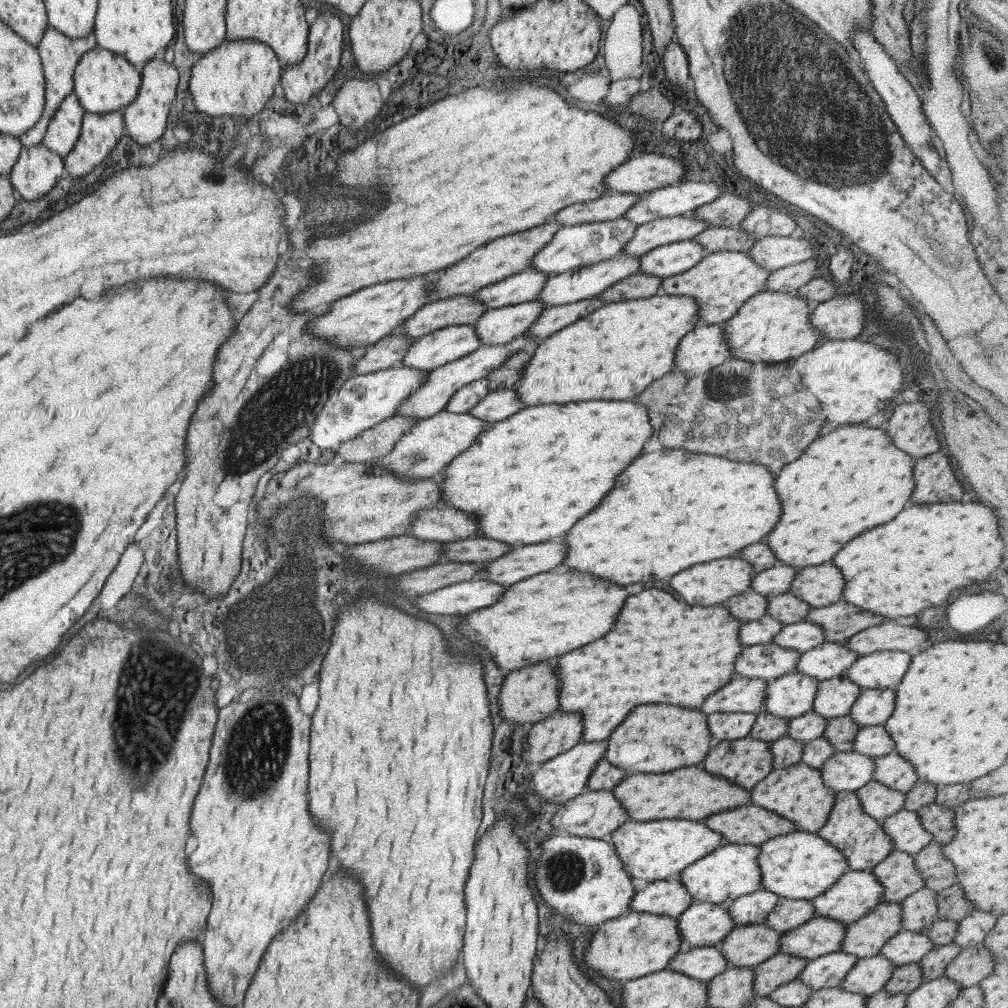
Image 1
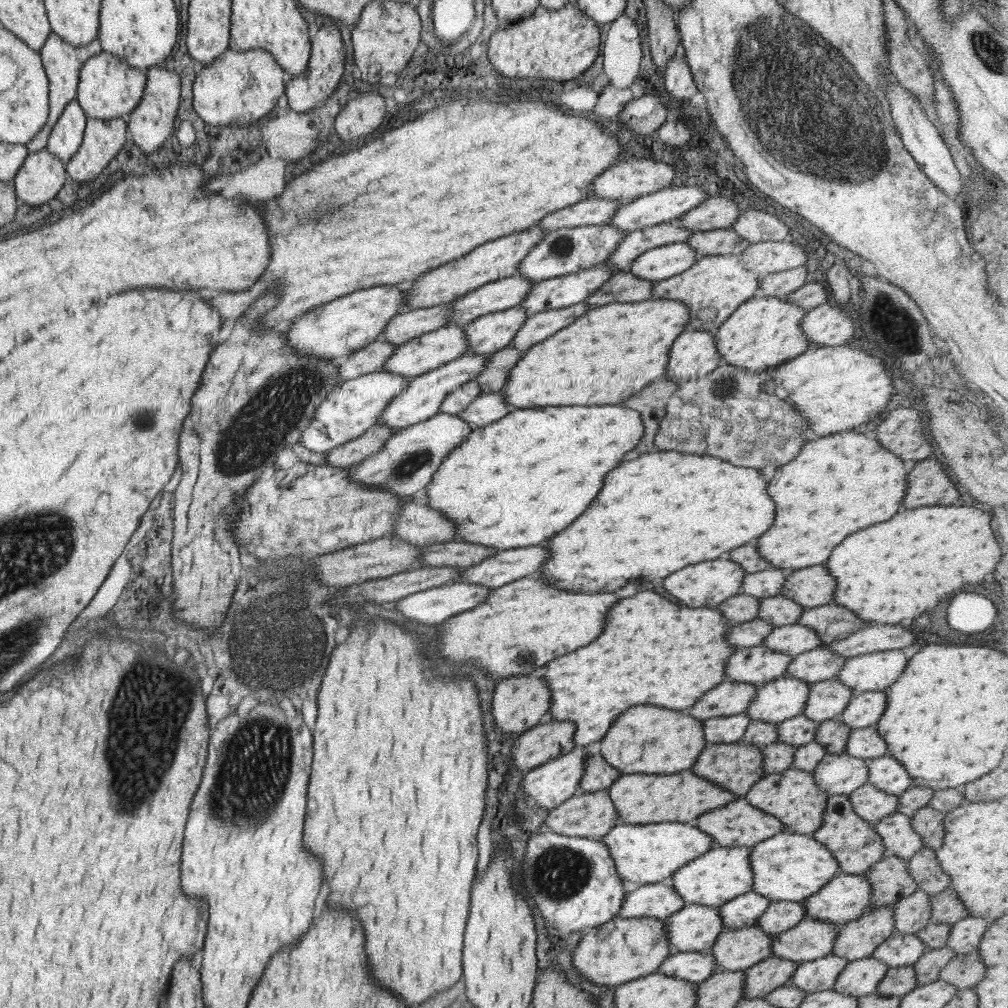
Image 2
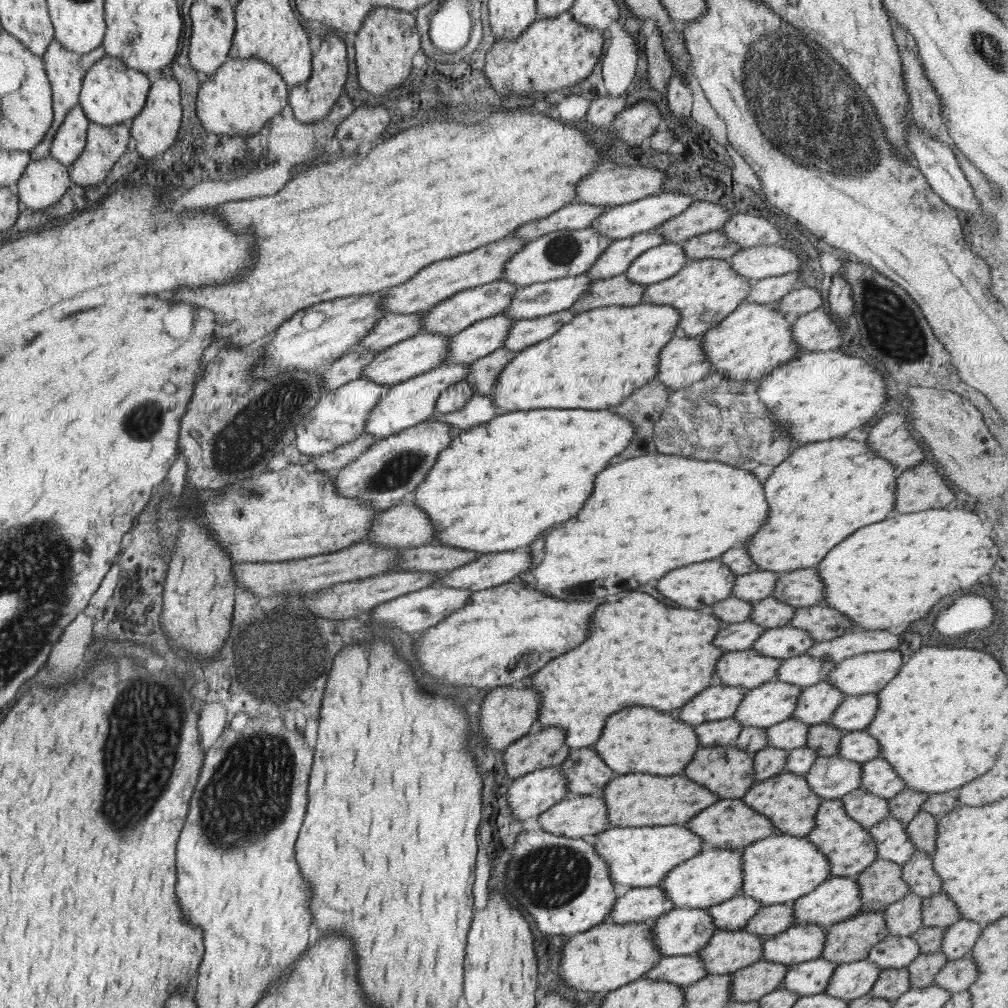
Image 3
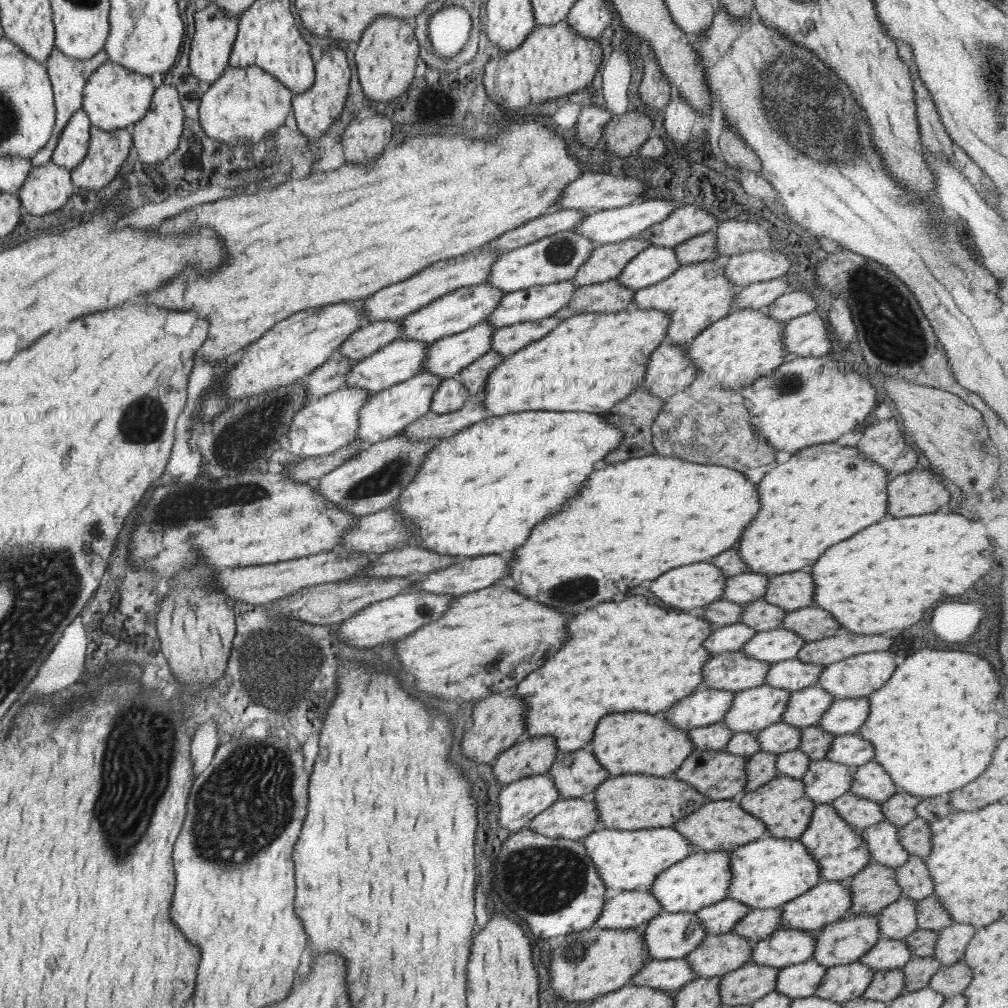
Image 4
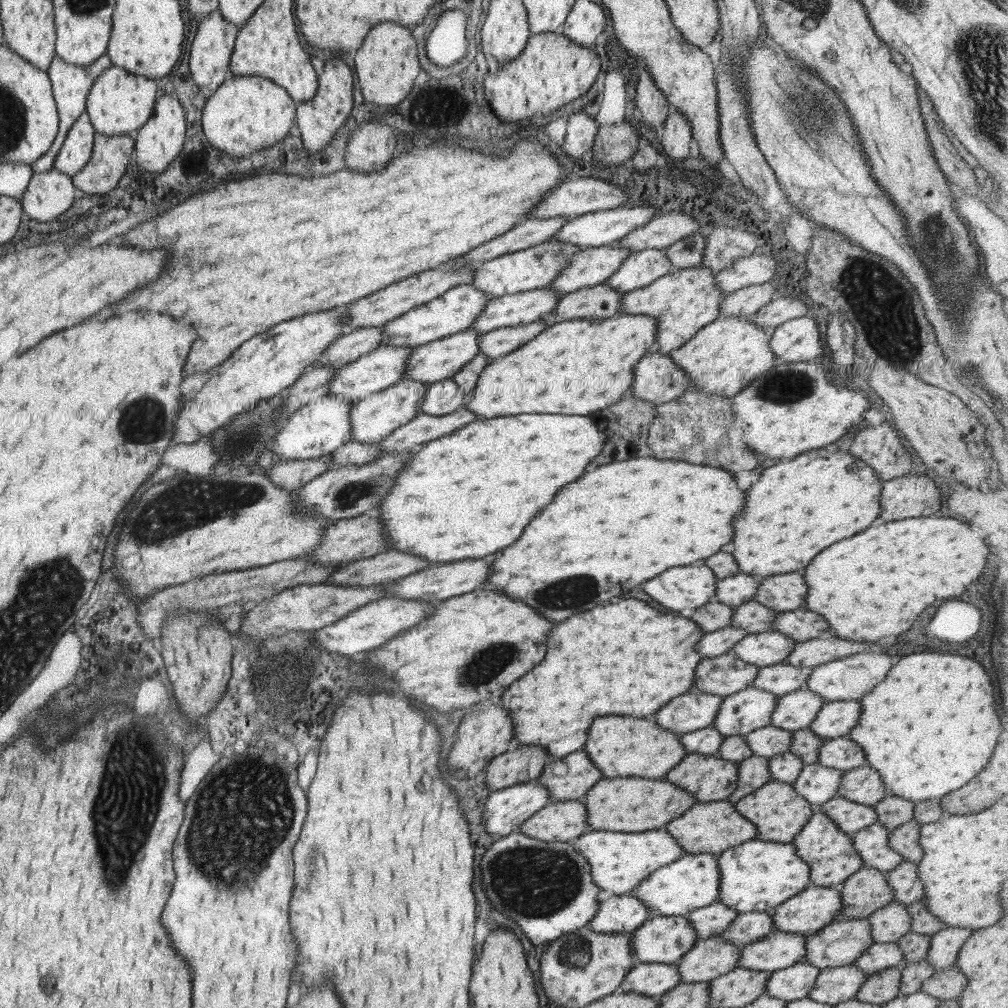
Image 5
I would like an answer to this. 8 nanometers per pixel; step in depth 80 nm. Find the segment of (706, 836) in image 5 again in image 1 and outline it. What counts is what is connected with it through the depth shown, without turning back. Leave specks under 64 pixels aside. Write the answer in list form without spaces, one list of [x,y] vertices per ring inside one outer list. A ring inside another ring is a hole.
[[[739,805],[705,817],[701,820],[704,826],[722,836],[723,843],[760,845],[774,836],[784,835],[796,830],[786,818],[765,810],[759,806]]]

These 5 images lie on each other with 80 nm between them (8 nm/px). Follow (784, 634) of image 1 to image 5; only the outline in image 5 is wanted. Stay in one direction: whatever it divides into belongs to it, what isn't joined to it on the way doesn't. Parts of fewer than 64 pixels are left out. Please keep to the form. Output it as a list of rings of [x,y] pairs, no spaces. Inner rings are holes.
[[[767,630],[747,633],[730,648],[729,653],[747,664],[761,668],[783,662],[794,644],[795,640],[784,634]]]

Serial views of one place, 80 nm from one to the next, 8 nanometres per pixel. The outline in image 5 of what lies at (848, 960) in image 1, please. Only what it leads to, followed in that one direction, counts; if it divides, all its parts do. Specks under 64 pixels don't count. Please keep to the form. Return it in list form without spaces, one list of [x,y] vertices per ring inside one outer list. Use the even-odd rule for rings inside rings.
[[[797,962],[790,967],[769,973],[764,994],[789,1002],[807,996],[815,984],[819,968],[807,962]]]

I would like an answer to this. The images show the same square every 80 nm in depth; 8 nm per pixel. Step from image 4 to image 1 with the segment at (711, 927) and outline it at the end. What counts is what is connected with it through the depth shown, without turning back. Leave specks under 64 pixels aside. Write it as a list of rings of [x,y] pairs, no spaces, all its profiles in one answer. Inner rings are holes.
[[[760,888],[727,903],[726,911],[735,926],[762,924],[778,900],[779,896]]]

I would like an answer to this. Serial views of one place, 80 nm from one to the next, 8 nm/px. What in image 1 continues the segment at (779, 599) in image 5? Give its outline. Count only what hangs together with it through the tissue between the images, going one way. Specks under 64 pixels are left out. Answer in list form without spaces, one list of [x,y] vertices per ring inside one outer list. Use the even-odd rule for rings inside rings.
[[[832,563],[799,569],[787,592],[811,607],[824,607],[842,600],[843,575]]]

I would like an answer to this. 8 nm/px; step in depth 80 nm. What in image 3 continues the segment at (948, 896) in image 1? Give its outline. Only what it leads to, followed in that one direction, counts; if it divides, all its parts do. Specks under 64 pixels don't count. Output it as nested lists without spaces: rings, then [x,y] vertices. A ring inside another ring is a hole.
[[[944,892],[935,893],[921,901],[921,925],[947,928],[961,920],[955,903]]]

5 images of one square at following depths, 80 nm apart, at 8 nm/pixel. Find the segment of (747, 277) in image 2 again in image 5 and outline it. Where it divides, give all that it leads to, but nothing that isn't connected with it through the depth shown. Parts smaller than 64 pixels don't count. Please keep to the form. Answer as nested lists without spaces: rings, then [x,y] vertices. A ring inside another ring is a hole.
[[[708,266],[671,270],[644,286],[623,293],[618,306],[618,313],[644,314],[656,320],[654,344],[650,351],[668,354],[680,348],[699,329],[718,318],[718,306],[725,294],[716,286],[715,272]]]

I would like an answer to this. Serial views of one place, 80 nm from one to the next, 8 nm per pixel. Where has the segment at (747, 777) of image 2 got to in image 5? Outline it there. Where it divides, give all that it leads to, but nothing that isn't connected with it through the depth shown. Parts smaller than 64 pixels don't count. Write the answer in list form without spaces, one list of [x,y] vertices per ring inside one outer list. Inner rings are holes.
[[[687,753],[663,778],[682,788],[699,803],[723,801],[734,789],[737,762],[714,755]]]

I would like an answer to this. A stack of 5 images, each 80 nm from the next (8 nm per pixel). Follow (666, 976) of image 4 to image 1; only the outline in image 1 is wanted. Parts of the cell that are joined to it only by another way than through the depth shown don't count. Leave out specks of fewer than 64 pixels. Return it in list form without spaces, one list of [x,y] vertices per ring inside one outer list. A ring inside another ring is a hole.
[[[717,946],[703,948],[683,948],[673,955],[666,968],[685,974],[691,979],[709,981],[729,968]]]

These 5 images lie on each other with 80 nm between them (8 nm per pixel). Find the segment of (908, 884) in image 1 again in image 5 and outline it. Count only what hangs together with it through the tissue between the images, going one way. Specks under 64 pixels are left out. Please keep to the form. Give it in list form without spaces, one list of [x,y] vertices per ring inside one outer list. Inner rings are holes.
[[[861,866],[837,887],[841,919],[868,919],[874,910],[892,901],[884,874]]]

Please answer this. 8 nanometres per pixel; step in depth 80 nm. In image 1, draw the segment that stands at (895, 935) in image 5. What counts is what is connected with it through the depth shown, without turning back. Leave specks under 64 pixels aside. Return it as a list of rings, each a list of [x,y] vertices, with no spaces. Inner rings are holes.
[[[923,887],[900,900],[901,930],[920,932],[936,919],[936,893]]]

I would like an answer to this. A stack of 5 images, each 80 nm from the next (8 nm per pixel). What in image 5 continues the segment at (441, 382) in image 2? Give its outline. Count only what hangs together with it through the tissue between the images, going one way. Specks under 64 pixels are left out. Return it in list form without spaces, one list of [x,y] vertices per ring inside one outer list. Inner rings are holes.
[[[405,378],[353,403],[348,412],[351,440],[361,444],[381,442],[387,436],[387,433],[399,428],[419,414],[420,402],[428,386],[429,383],[416,382],[416,380]]]

